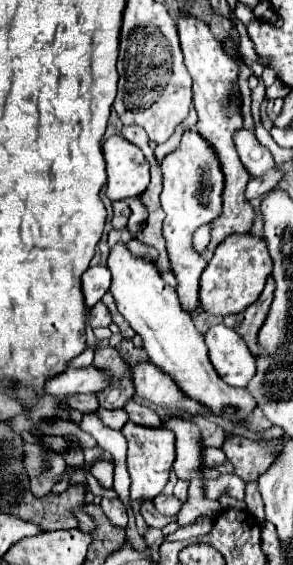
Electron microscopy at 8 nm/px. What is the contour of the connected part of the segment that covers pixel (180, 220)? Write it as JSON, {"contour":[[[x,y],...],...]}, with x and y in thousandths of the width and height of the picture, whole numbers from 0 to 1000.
{"contour":[[[631,234],[618,255],[597,269],[584,269],[556,290],[556,340],[549,340],[549,365],[563,372],[556,389],[556,418],[570,428],[570,453],[584,467],[584,481],[604,492],[597,517],[611,524],[611,538],[631,552],[672,549],[672,513],[679,513],[679,488],[706,464],[686,450],[659,439],[659,411],[720,393],[754,379],[754,340],[761,340],[761,308],[747,297],[747,283],[713,255],[672,234]]]}

